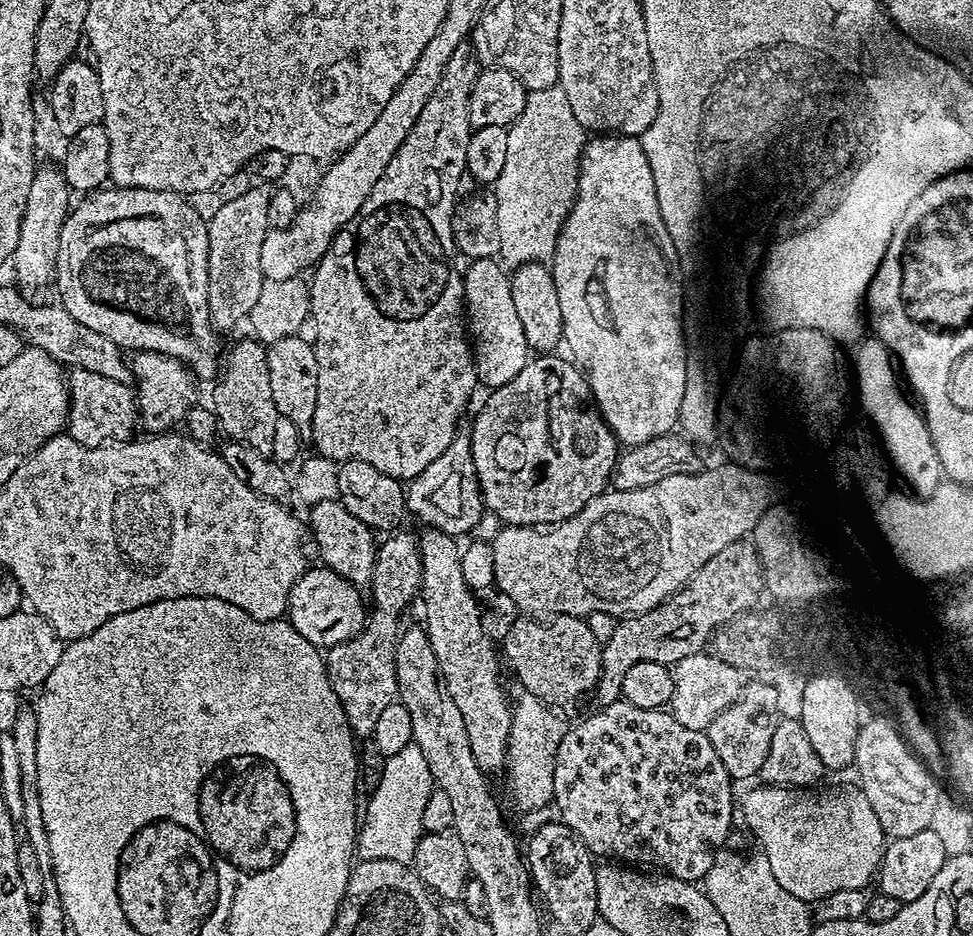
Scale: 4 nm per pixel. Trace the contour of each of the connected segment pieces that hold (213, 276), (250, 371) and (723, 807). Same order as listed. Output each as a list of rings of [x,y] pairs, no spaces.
[[[260,182],[249,186],[246,194],[226,202],[206,223],[208,226],[208,309],[212,325],[218,330],[243,325],[248,319],[265,279],[262,274],[262,241],[268,233],[266,210],[273,189]]]
[[[255,338],[247,339],[238,341],[229,350],[228,357],[227,352],[223,357],[222,371],[211,385],[210,409],[216,416],[219,431],[224,431],[229,441],[264,446],[274,438],[274,426],[280,415],[274,406],[274,393],[270,390],[267,347]]]
[[[621,698],[610,706],[595,709],[593,716],[585,718],[581,724],[576,724],[567,729],[558,746],[558,754],[554,762],[554,808],[560,811],[559,819],[564,823],[574,836],[588,847],[589,852],[596,858],[611,858],[616,862],[623,862],[628,866],[648,866],[653,864],[653,869],[661,873],[673,876],[679,880],[700,882],[705,879],[710,866],[716,861],[717,852],[725,847],[728,840],[728,831],[732,828],[732,787],[734,781],[728,775],[726,766],[718,762],[718,754],[714,754],[714,746],[710,746],[710,738],[707,731],[686,730],[682,722],[672,717],[671,711],[651,708],[642,710],[638,706],[629,704]]]

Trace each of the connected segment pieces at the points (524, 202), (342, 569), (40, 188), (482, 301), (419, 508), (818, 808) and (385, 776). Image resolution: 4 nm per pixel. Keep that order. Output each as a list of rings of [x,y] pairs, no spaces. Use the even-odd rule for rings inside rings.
[[[559,86],[537,92],[528,92],[526,102],[518,118],[507,125],[506,162],[502,174],[498,174],[494,185],[496,194],[497,230],[500,243],[499,259],[505,265],[519,266],[533,262],[544,262],[551,257],[560,227],[568,216],[576,196],[580,155],[586,143],[586,130],[570,110],[570,101]]]
[[[339,499],[327,500],[311,505],[312,512],[306,516],[306,524],[310,529],[310,540],[316,543],[320,551],[319,563],[323,567],[334,570],[342,578],[346,578],[351,584],[368,586],[372,582],[372,567],[376,561],[376,548],[374,540],[372,544],[373,529],[366,526],[366,522],[358,522],[350,510],[346,510]]]
[[[41,167],[30,182],[30,194],[26,194],[26,210],[22,218],[22,230],[18,234],[18,246],[10,261],[10,268],[16,271],[15,283],[21,289],[40,288],[47,280],[49,283],[53,279],[58,258],[58,238],[64,219],[70,211],[68,196],[70,197],[70,189],[59,167]]]
[[[493,257],[475,258],[468,265],[460,280],[461,299],[477,383],[488,390],[501,388],[528,363],[530,349],[514,313],[509,277],[503,265]]]
[[[467,435],[453,437],[450,446],[446,446],[446,450],[442,450],[442,454],[438,454],[438,458],[422,470],[422,474],[410,481],[406,488],[406,508],[429,529],[457,538],[463,537],[463,532],[470,531],[479,522],[480,515],[485,515],[480,483],[472,462],[471,441]]]
[[[759,786],[752,788],[744,796],[744,820],[748,823],[750,831],[756,835],[756,840],[760,843],[759,851],[770,862],[770,870],[774,870],[774,878],[778,878],[778,883],[782,885],[782,890],[790,890],[794,898],[805,902],[815,902],[834,894],[838,890],[854,890],[855,888],[868,888],[873,883],[874,877],[880,871],[880,860],[884,857],[886,847],[886,837],[878,818],[874,818],[874,810],[870,802],[866,802],[863,792],[859,787],[852,788],[828,788],[825,792],[820,790],[805,790],[802,788],[774,788],[771,786]]]
[[[414,743],[402,746],[398,754],[387,757],[376,787],[371,789],[368,805],[363,805],[362,819],[356,833],[355,855],[360,860],[389,860],[411,865],[412,849],[422,835],[419,825],[426,798],[434,790],[432,775],[422,758],[422,750]]]

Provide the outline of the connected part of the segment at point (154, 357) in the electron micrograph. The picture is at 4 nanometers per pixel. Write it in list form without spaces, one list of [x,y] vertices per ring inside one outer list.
[[[138,352],[131,357],[130,367],[138,409],[138,424],[148,434],[171,432],[185,419],[196,400],[197,381],[179,360],[157,352]]]

